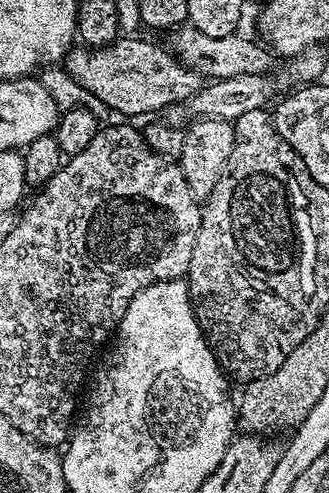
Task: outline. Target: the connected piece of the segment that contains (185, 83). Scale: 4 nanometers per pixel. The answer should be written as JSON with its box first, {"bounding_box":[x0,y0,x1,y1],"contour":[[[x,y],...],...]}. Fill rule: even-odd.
{"bounding_box":[64,36,204,116],"contour":[[[119,36],[115,38],[113,42],[108,43],[106,46],[95,46],[93,48],[81,44],[75,45],[70,51],[66,53],[66,57],[64,59],[64,67],[65,66],[67,72],[70,73],[71,76],[74,77],[75,80],[78,81],[79,84],[82,85],[92,97],[95,98],[96,101],[103,102],[103,104],[106,105],[108,109],[119,110],[119,112],[122,114],[150,114],[146,116],[157,115],[154,114],[157,112],[157,110],[162,110],[165,108],[165,106],[172,105],[173,102],[178,102],[178,104],[185,103],[187,98],[190,98],[192,95],[198,93],[198,91],[201,90],[204,85],[204,79],[202,75],[197,74],[197,72],[194,70],[190,70],[185,64],[178,61],[178,59],[170,53],[169,49],[167,49],[165,45],[157,46],[157,44],[154,42],[145,42],[145,40],[142,39],[142,36]]]}

